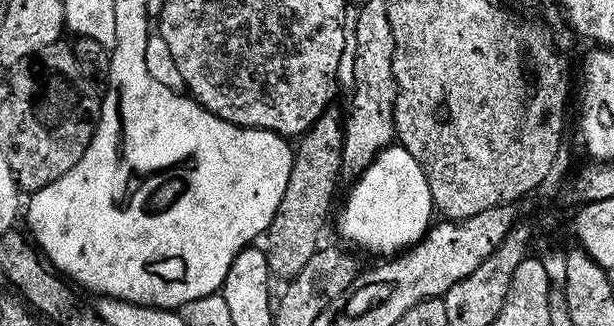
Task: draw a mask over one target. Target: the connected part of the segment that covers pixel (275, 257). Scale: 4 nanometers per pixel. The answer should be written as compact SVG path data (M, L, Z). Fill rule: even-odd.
M328 110L301 137L299 144L302 145L296 148L292 178L288 178L284 202L280 202L280 210L268 233L270 274L277 279L279 276L283 282L294 281L323 243L322 231L330 220L330 211L334 208L334 191L342 176L342 155L346 149L343 117L338 117L334 110Z

